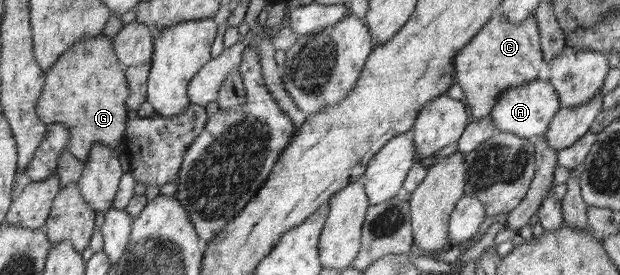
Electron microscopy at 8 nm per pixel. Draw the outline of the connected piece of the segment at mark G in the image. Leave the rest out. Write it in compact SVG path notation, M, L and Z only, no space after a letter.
M102 33L93 39L83 37L75 43L75 51L67 49L46 71L41 95L37 98L37 115L47 125L62 123L70 131L67 150L86 163L94 143L105 144L112 150L123 143L128 118L124 106L129 95L127 82L122 65L113 53L112 41Z

